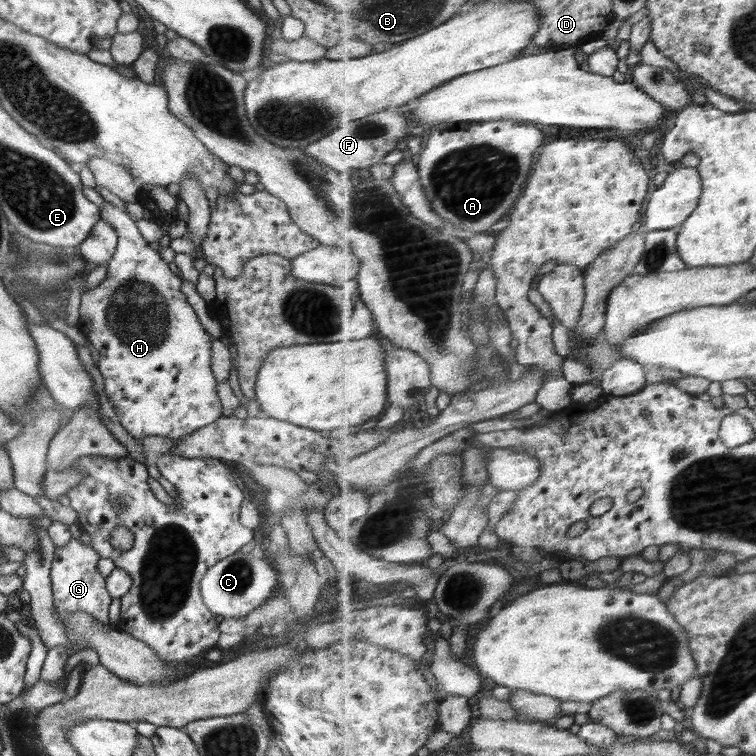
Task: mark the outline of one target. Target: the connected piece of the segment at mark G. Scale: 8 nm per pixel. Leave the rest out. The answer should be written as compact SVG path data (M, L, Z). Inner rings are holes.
M70 539L68 544L57 547L51 562L51 587L56 609L61 612L85 612L98 623L108 625L111 600L107 591L105 577L97 569L99 554L85 541Z

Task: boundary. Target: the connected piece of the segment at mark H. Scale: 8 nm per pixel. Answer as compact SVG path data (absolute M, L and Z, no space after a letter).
M94 157L87 167L95 176L97 188L112 199L100 206L100 218L109 222L117 234L117 247L107 264L106 279L81 296L78 330L98 351L98 369L104 377L104 389L116 416L130 436L141 440L146 436L182 439L223 417L212 373L212 336L202 327L186 295L180 291L183 279L173 265L162 259L141 235L134 220L121 204L140 202L143 189L126 167L104 157Z

